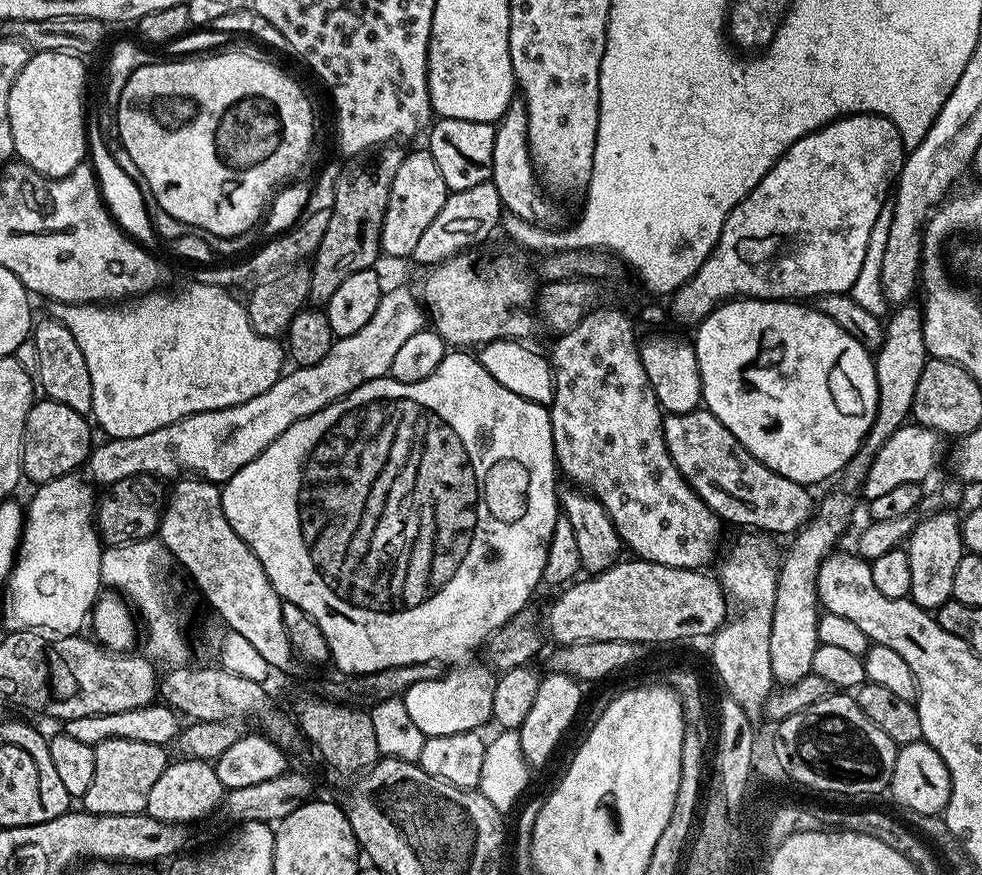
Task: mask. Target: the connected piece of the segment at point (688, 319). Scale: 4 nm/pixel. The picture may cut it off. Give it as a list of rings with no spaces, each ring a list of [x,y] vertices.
[[[866,112],[843,116],[817,132],[798,138],[756,189],[730,210],[710,258],[702,262],[700,269],[677,292],[671,293],[671,315],[684,324],[696,326],[733,298],[804,302],[809,299],[807,296],[851,293],[862,270],[870,230],[889,199],[890,185],[904,165],[905,155],[906,145],[898,126],[890,118],[869,116]]]

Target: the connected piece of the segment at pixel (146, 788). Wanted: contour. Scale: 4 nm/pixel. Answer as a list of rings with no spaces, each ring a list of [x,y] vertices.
[[[106,738],[94,747],[94,778],[82,797],[83,811],[94,814],[138,814],[148,807],[150,790],[170,763],[165,749],[150,742],[130,742],[130,738]]]

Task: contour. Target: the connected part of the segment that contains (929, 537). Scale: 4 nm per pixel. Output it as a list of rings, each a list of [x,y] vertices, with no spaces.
[[[941,509],[931,513],[926,520],[918,520],[913,525],[906,541],[906,551],[910,558],[910,590],[908,596],[920,608],[935,610],[952,599],[954,575],[958,562],[965,555],[962,522],[951,509]]]

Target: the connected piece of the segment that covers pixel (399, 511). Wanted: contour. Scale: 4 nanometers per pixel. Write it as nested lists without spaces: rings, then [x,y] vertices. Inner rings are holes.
[[[452,350],[444,355],[442,362],[438,362],[438,370],[434,370],[434,374],[422,378],[422,382],[407,384],[392,379],[391,375],[380,376],[376,380],[358,386],[349,396],[343,396],[341,400],[327,404],[322,410],[294,422],[290,426],[290,430],[286,430],[286,434],[282,434],[274,442],[270,442],[270,446],[266,446],[266,450],[262,450],[262,454],[258,454],[258,458],[254,458],[254,462],[246,462],[246,466],[242,466],[242,470],[235,472],[225,482],[221,487],[220,497],[222,498],[222,510],[226,522],[230,522],[230,526],[234,526],[234,534],[238,534],[238,538],[242,538],[246,542],[246,546],[250,546],[254,550],[258,562],[262,562],[262,570],[266,570],[266,578],[270,578],[270,586],[274,586],[281,601],[298,606],[307,616],[314,618],[318,630],[322,630],[328,643],[331,663],[333,665],[336,663],[341,668],[341,673],[365,676],[367,672],[377,672],[407,664],[431,664],[433,662],[441,666],[460,664],[476,647],[477,651],[481,645],[488,641],[501,626],[510,622],[523,608],[529,607],[531,600],[528,599],[531,598],[532,591],[539,585],[541,586],[544,579],[548,547],[551,544],[551,536],[554,534],[555,522],[562,512],[558,499],[558,487],[556,488],[556,476],[558,477],[558,465],[552,441],[552,418],[549,409],[543,404],[535,404],[526,398],[518,398],[518,394],[506,390],[506,386],[502,386],[502,382],[498,382],[498,378],[494,378],[494,374],[490,374],[490,370],[486,370],[486,366],[482,366],[479,359],[471,351]]]

